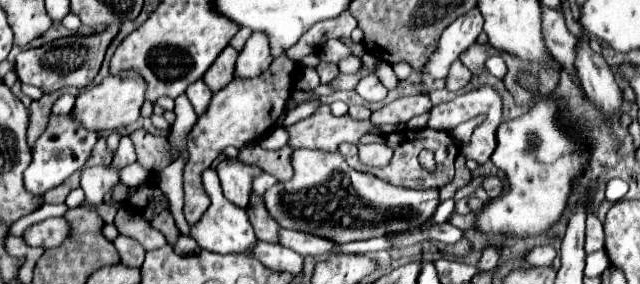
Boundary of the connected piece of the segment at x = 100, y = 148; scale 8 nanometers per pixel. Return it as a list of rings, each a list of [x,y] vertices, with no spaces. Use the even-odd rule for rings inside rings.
[[[101,138],[93,148],[91,158],[86,162],[85,166],[83,166],[81,170],[97,165],[107,166],[112,163],[113,156],[114,151],[109,150],[106,144],[106,139]]]

